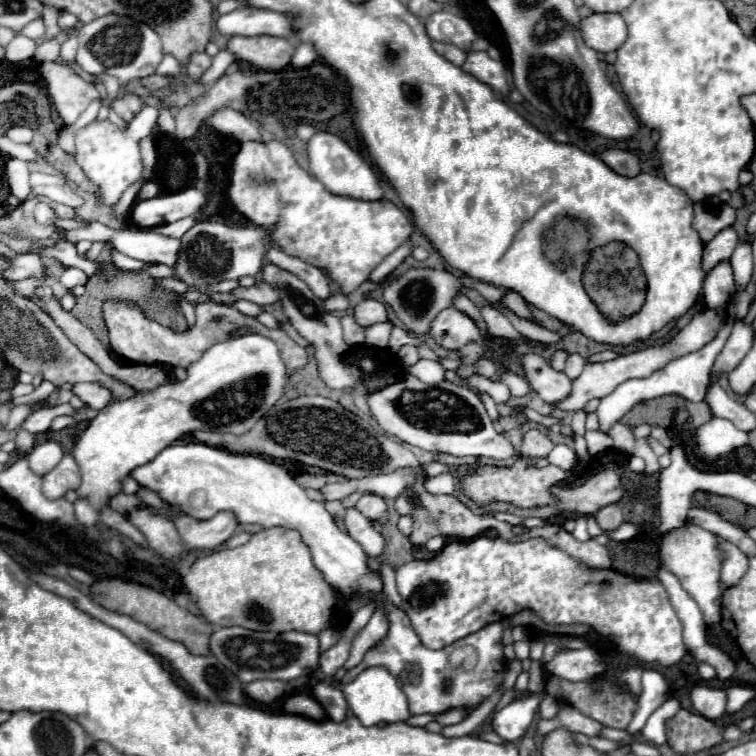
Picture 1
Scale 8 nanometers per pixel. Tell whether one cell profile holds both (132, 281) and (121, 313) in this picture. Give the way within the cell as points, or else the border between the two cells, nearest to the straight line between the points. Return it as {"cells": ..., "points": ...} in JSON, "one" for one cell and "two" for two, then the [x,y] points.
{"cells":"two","points":[[111,351],[108,328],[105,324],[103,312],[105,302],[109,300],[126,302],[140,308],[141,312],[149,320],[157,321],[160,324]]}

